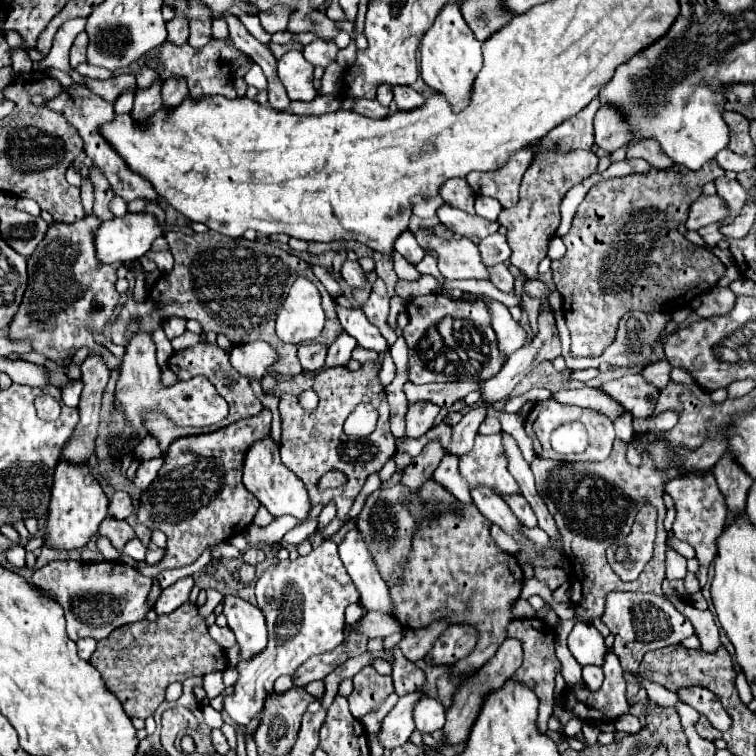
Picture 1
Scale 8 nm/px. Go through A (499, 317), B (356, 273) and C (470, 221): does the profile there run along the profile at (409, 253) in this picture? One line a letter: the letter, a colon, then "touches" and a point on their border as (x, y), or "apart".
A: apart
B: apart
C: apart

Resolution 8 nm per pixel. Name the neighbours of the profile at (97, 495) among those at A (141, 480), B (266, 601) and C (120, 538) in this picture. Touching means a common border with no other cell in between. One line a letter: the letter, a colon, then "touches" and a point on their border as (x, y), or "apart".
A: apart
B: apart
C: touches (100, 523)

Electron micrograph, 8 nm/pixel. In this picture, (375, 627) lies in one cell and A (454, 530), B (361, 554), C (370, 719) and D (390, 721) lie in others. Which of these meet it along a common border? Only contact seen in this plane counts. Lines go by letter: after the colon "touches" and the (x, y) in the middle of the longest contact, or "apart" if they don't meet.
A: touches (398, 621)
B: touches (380, 612)
C: apart
D: apart

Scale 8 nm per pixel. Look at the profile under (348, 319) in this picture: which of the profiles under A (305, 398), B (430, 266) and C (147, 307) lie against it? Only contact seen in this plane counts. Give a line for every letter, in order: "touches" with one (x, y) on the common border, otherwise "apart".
A: apart
B: apart
C: touches (335, 315)

